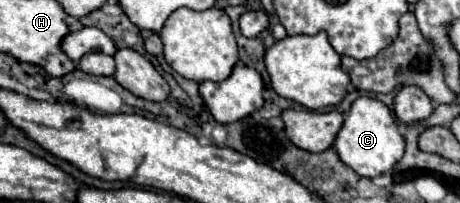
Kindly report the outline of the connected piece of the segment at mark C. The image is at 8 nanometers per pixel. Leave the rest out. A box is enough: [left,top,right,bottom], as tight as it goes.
[332,97,404,179]

